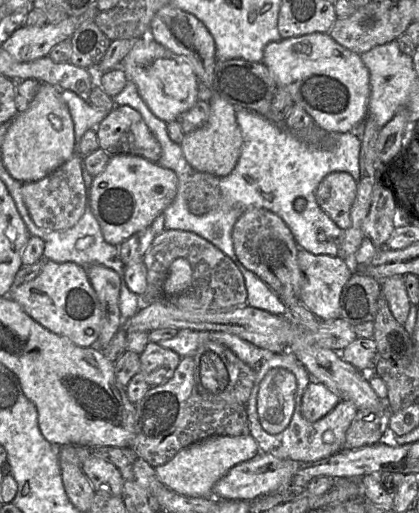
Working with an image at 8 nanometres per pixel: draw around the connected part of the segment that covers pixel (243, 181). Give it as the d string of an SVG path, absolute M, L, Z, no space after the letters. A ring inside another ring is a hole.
M128 81L124 89L114 98L116 106L127 105L140 113L150 131L161 146L161 156L157 164L171 169L178 178L177 193L172 203L164 211L166 230L193 232L206 239L225 255L230 257L242 273L247 290L247 305L277 316L288 317L288 308L275 292L256 274L246 269L238 260L232 231L238 218L248 208L264 208L277 214L289 227L299 248L314 255L337 256L336 239L343 230L320 208L316 201L316 189L320 182L331 172L349 173L355 181L360 181L361 139L352 131L333 135L333 145L327 147L309 147L292 135L285 126L277 126L260 114L243 107L236 108L236 120L240 127L243 143L239 160L233 171L220 179L221 198L219 204L210 212L196 216L190 212L187 204L187 185L194 169L187 162L181 145L173 142L167 131L167 123L157 118L139 95L136 85ZM297 198L306 201L302 212L294 209ZM213 228L220 228L220 236L214 236ZM317 229L323 229L329 238L320 242L316 238Z

